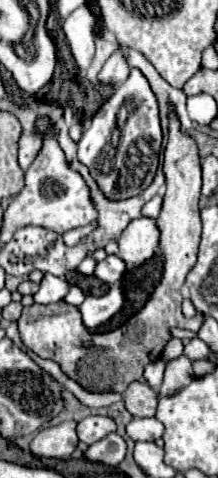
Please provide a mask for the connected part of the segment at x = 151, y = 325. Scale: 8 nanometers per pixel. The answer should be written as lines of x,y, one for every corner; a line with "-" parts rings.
170,108
170,124
168,124
168,144
164,150
164,176
166,176
166,194
162,202
160,216
156,218
158,230
160,230
160,252
164,258
164,274
160,284
150,294
144,308
134,316
134,322
142,326
142,338
138,342
130,342
130,346
122,346
126,338
110,338
110,346
118,342
118,350
106,350
106,334
92,334
84,328
80,312
76,306
62,302
56,304
34,304
30,308
24,308
20,320
18,320
18,332
28,350
38,354
40,358
50,358
60,364
62,372
78,382
88,392
120,392
126,382
134,382
134,378
144,378
144,366
150,362
156,362
162,356
164,346
172,338
170,328
184,328
198,332
202,326
202,316
184,318
180,306
180,286
186,280
186,274
194,268
198,244
200,244
200,156
198,146
192,136
182,132
180,120
174,114
174,108

